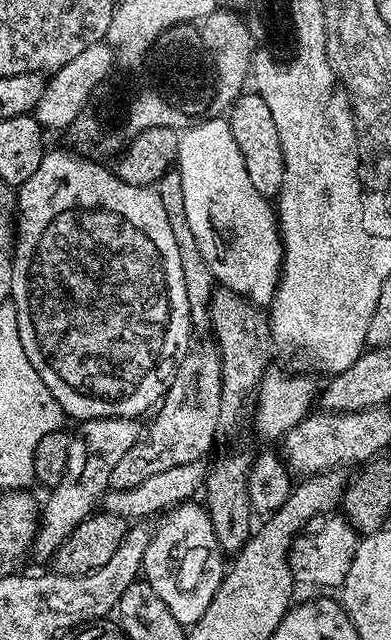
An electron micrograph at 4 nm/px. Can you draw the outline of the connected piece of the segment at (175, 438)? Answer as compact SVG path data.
M193 346L178 365L176 376L168 386L158 410L152 428L147 428L140 442L134 444L122 456L122 461L114 465L114 473L110 473L109 488L130 489L146 477L154 477L154 473L162 473L165 469L174 469L174 465L186 465L203 460L204 454L216 439L216 431L220 426L220 353L215 346Z

